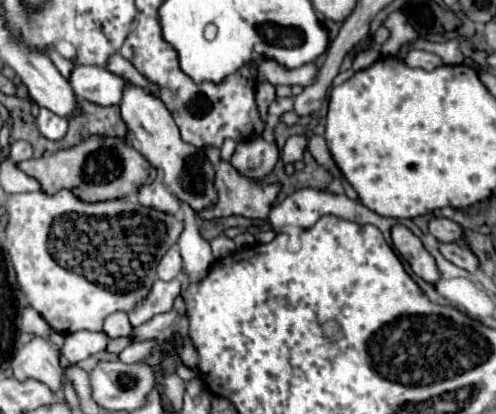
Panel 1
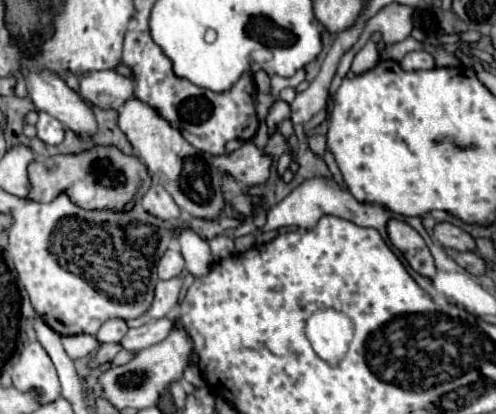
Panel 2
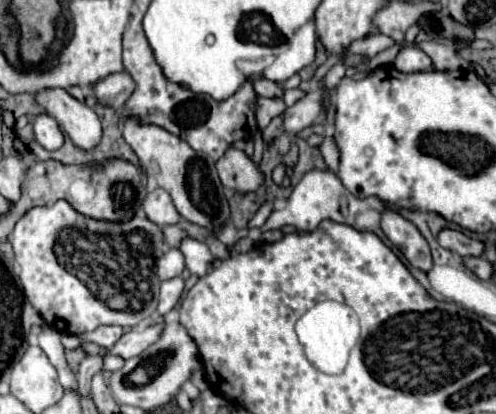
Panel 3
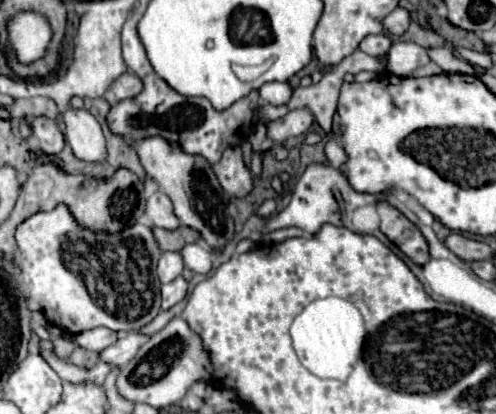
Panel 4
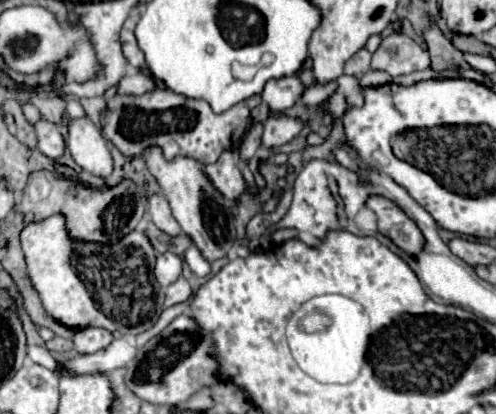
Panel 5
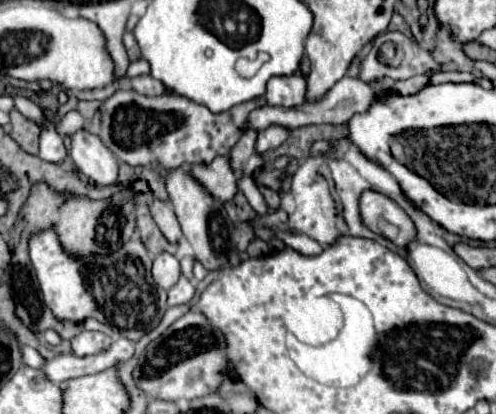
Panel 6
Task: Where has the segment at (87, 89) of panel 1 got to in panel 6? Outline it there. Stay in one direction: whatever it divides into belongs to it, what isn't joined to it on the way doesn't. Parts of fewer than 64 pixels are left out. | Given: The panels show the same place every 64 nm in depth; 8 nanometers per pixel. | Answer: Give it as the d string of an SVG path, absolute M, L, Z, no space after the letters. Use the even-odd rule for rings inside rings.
M152 76L132 78L132 88L134 88L136 92L140 92L140 94L146 94L146 96L162 96L162 94L168 92L166 86L164 86L160 80L152 78Z

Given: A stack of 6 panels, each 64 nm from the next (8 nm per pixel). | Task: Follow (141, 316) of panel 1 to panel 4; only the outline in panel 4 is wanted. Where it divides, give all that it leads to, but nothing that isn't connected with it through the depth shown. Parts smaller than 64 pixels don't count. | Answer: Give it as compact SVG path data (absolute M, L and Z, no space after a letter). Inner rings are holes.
M182 276L164 284L162 286L162 310L168 310L174 304L178 304L180 300L184 300L186 292L188 292L188 282Z

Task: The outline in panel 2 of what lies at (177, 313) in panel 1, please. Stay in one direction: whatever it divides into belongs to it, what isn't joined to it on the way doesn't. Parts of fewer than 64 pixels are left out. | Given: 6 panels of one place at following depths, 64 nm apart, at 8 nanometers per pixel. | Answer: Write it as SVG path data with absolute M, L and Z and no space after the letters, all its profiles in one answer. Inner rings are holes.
M160 318L156 322L144 324L140 328L130 328L120 344L128 352L140 352L140 350L164 340L168 336L168 332L172 330L172 326L174 326L174 322L170 322L168 318Z

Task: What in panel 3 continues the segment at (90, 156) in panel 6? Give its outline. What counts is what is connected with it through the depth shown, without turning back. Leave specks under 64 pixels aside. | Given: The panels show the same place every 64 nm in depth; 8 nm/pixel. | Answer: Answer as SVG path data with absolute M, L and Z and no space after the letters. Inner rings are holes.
M44 90L36 98L58 120L76 148L92 150L100 144L102 124L92 108L74 100L66 90Z

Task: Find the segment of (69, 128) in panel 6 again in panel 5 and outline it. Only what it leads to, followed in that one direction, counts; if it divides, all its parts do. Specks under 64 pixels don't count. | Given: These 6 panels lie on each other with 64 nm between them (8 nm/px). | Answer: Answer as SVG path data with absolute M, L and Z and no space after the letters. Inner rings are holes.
M70 98L70 100L68 100L66 116L68 116L68 120L78 120L78 118L84 118L84 110L82 110L82 106L80 106L80 102L78 102L76 98Z

